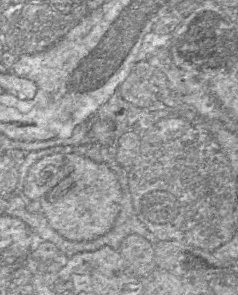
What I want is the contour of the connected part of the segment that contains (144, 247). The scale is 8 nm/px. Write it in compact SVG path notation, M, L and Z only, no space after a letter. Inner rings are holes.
M140 235L127 236L121 243L119 253L137 277L143 277L156 269L155 247Z

